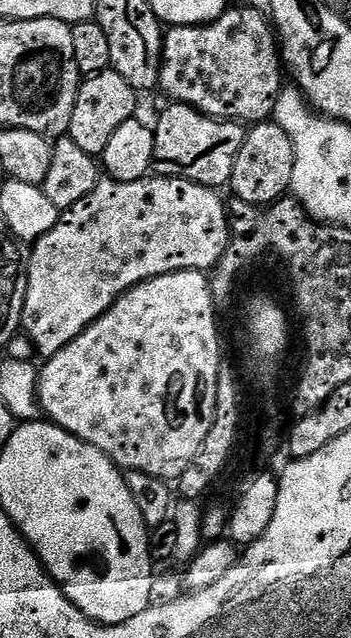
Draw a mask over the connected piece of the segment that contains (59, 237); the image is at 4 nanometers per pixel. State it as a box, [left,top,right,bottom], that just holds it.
[21,174,229,360]

